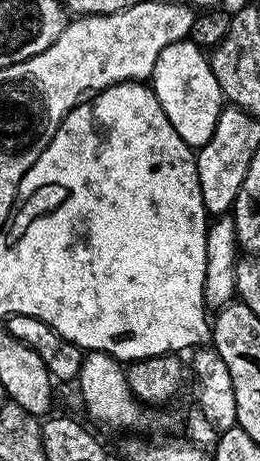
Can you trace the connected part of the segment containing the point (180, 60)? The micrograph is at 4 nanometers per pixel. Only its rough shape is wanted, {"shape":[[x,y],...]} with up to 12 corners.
{"shape":[[190,39],[159,54],[151,85],[180,138],[214,134],[225,101]]}

